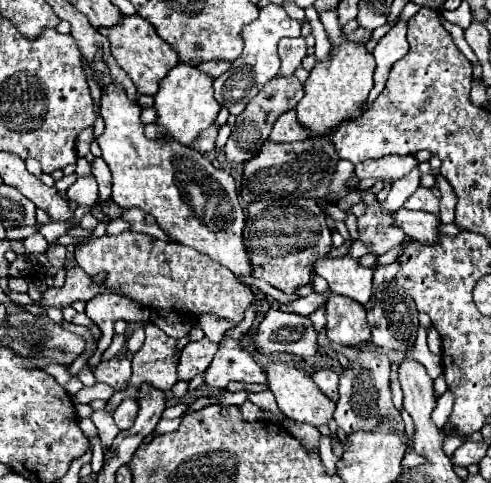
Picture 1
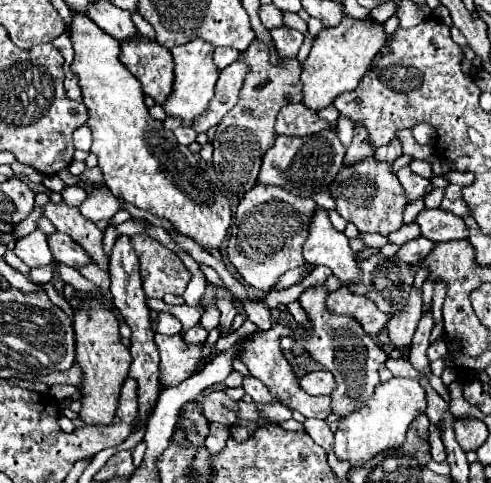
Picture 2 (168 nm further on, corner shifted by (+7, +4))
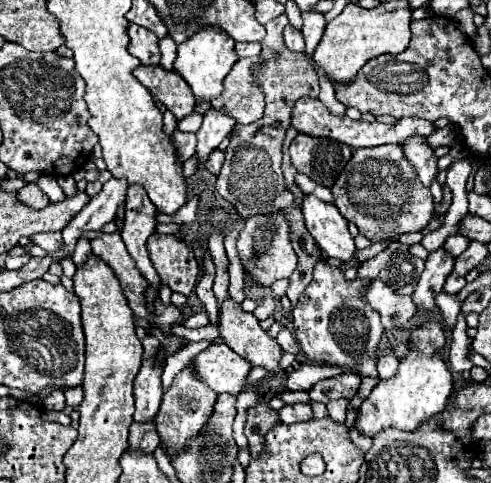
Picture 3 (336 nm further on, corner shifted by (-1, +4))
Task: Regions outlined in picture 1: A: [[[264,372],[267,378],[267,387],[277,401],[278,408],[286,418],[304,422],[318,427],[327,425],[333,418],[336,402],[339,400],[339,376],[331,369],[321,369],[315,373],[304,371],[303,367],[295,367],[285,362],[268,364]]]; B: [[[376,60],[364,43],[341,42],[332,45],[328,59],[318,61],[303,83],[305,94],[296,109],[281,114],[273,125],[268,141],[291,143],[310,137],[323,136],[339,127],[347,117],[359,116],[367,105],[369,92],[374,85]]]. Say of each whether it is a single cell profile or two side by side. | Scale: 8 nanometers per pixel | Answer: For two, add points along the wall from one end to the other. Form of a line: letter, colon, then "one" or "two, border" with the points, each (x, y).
A: two, border (311, 374), (310, 378), (312, 381), (335, 403)
B: two, border (296, 109), (297, 120), (311, 133), (311, 136)

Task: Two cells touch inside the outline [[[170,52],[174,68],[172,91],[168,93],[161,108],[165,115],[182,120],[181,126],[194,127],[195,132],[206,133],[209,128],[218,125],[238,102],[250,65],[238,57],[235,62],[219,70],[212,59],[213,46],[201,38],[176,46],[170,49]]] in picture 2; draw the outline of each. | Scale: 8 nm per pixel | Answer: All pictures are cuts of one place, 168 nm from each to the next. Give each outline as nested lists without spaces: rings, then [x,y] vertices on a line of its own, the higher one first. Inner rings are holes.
[[[196,38],[188,43],[170,49],[173,60],[172,91],[161,104],[165,115],[182,120],[182,125],[192,128],[195,118],[205,115],[210,100],[215,94],[215,85],[218,80],[219,68],[214,65],[212,56],[214,52],[210,43]]]
[[[239,57],[226,68],[219,70],[215,94],[209,102],[208,111],[206,111],[205,115],[198,116],[194,120],[195,132],[206,133],[212,126],[218,125],[220,120],[234,108],[249,70],[249,63],[246,64]]]

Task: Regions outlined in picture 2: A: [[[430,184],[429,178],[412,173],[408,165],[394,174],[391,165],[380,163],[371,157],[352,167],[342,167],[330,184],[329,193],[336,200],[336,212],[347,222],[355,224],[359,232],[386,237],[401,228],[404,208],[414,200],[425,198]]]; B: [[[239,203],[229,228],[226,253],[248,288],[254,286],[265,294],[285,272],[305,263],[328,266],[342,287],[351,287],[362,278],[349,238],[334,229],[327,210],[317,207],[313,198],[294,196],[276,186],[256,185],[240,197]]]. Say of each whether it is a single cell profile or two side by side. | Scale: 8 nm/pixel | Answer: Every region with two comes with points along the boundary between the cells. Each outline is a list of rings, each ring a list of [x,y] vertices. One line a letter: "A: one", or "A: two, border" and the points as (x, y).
A: two, border (396, 174), (396, 178), (408, 203)
B: two, border (317, 207), (313, 212), (307, 235), (302, 244), (302, 257), (305, 262)

